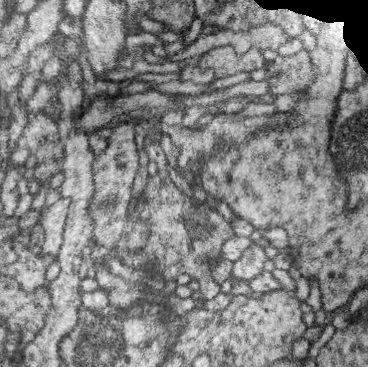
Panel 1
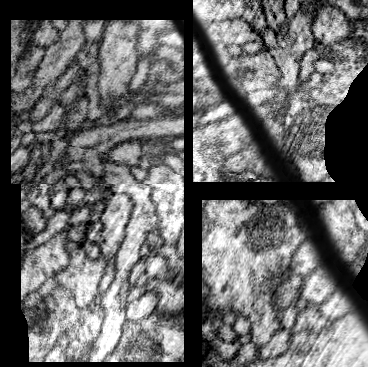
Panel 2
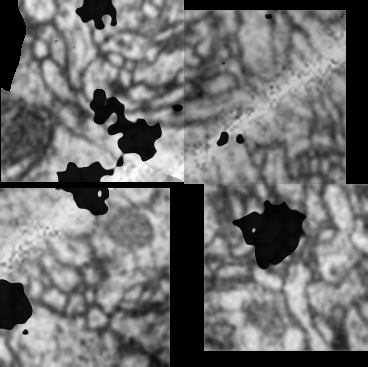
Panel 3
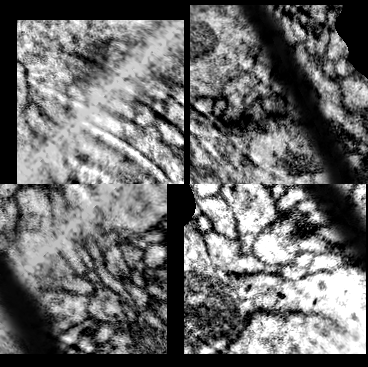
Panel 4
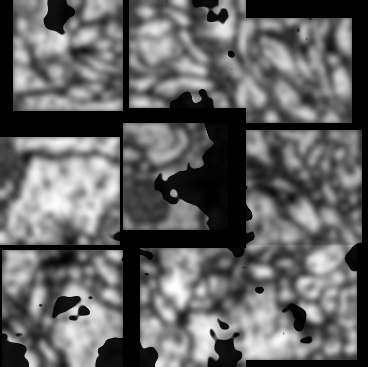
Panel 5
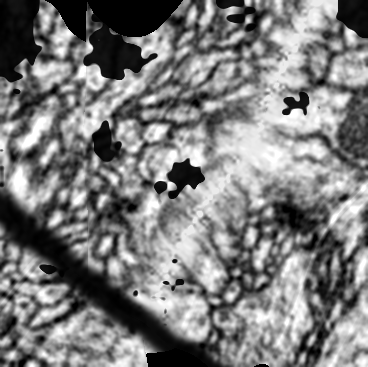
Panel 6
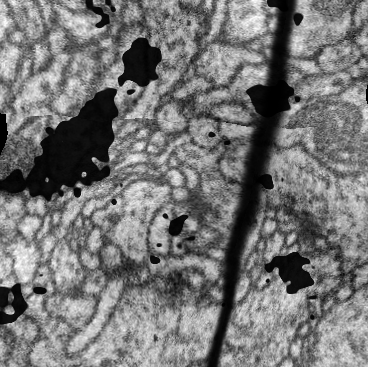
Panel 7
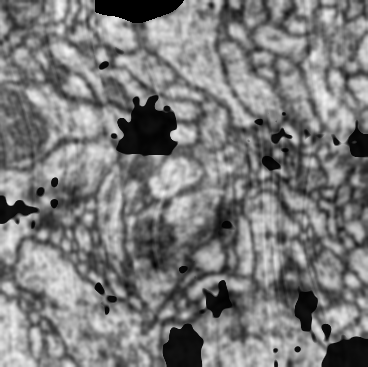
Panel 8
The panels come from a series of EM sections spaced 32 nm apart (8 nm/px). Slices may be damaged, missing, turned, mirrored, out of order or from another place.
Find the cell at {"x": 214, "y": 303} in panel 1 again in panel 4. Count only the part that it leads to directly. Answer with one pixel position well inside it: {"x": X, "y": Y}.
{"x": 169, "y": 133}

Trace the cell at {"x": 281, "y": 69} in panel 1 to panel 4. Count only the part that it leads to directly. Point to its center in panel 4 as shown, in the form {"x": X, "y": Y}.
{"x": 270, "y": 244}

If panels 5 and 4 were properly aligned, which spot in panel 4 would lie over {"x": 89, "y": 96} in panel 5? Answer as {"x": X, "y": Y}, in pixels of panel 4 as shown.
{"x": 295, "y": 271}

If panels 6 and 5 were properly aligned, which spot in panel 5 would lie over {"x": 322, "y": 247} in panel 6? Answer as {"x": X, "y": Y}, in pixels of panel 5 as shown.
{"x": 37, "y": 283}

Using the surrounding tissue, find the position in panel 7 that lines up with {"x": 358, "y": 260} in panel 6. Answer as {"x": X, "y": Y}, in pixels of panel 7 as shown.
{"x": 357, "y": 274}

